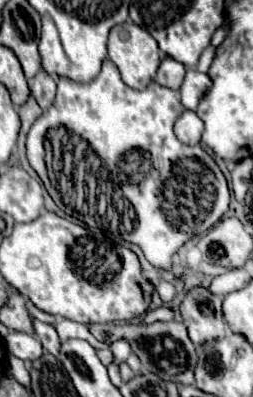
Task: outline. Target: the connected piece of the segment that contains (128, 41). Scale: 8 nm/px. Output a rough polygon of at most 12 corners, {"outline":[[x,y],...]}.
{"outline":[[127,21],[111,29],[109,59],[131,89],[161,63],[157,41]]}

